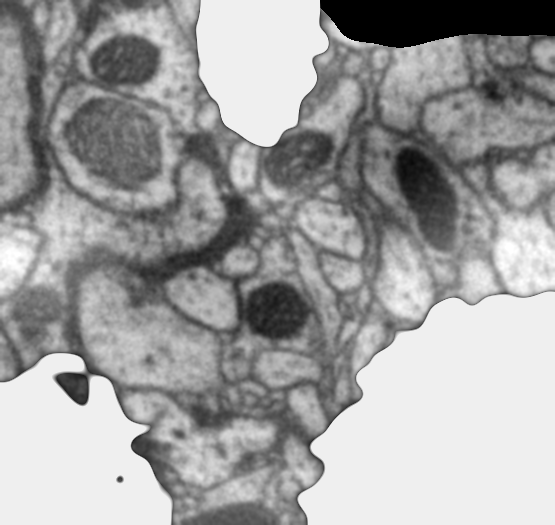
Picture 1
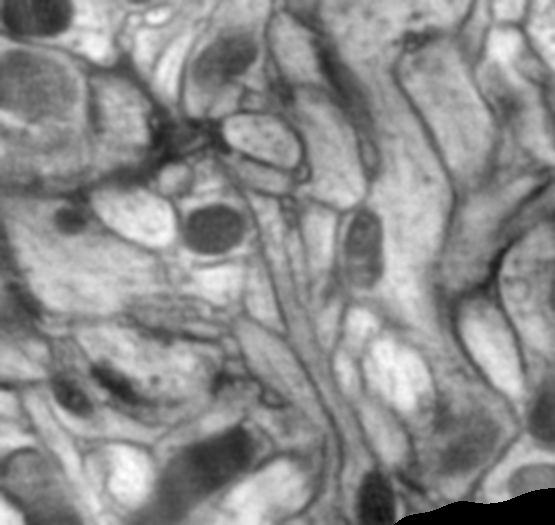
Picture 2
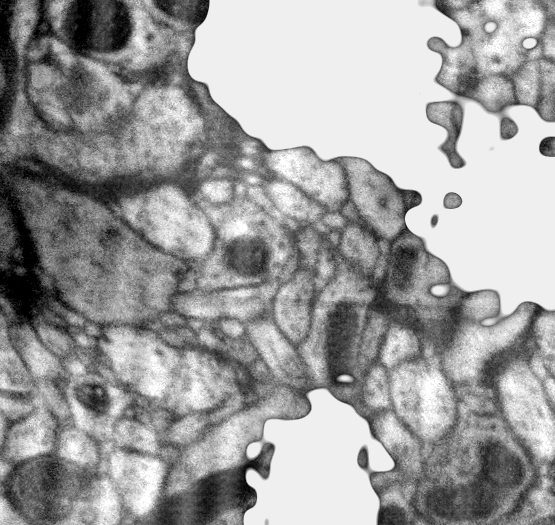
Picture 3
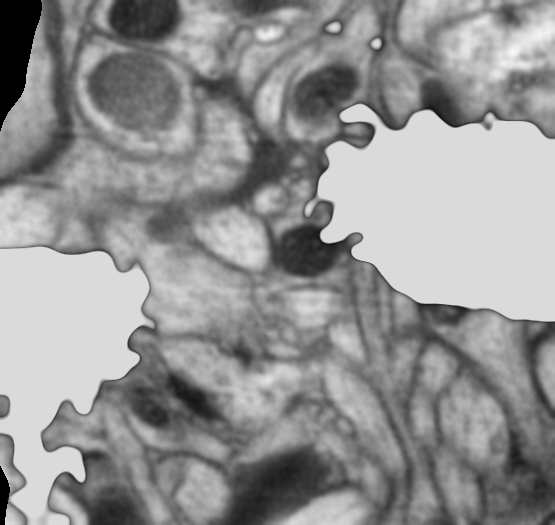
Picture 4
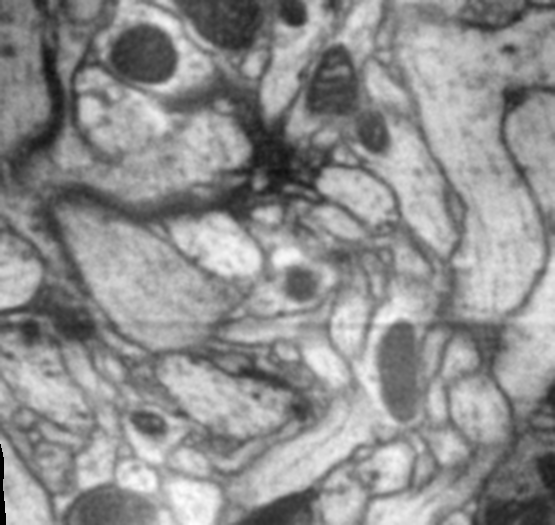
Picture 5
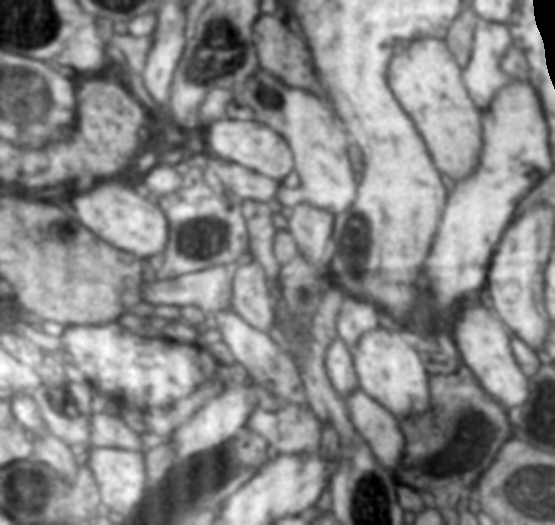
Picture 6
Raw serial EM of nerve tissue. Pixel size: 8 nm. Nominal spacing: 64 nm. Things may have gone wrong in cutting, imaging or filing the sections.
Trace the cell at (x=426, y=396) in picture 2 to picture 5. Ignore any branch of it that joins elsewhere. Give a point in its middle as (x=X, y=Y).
(x=480, y=411)

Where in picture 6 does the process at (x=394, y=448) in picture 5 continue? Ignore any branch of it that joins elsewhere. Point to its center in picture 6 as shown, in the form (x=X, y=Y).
(x=297, y=430)

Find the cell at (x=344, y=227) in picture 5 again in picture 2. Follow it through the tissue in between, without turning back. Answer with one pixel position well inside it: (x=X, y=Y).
(x=270, y=181)

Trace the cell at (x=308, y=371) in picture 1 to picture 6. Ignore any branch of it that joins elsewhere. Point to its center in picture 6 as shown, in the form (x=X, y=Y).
(x=213, y=289)

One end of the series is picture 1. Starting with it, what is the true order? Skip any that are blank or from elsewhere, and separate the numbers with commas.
1, 4, 2, 6, 3, 5

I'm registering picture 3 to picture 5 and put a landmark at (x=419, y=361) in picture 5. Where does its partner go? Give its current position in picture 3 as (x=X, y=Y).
(x=363, y=340)

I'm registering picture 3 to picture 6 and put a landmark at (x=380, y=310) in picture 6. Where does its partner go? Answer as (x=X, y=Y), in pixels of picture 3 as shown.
(x=419, y=345)

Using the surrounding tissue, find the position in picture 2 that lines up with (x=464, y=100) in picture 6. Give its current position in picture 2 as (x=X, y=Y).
(x=475, y=98)

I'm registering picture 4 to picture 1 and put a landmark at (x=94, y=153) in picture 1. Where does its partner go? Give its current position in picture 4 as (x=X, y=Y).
(x=118, y=107)

